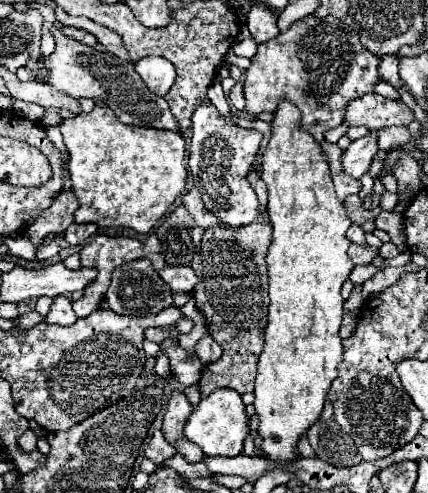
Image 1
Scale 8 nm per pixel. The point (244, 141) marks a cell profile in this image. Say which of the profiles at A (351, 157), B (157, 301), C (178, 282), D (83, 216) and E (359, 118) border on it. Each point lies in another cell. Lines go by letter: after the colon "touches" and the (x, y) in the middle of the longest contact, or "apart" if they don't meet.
A: apart
B: apart
C: apart
D: touches (189, 173)
E: apart

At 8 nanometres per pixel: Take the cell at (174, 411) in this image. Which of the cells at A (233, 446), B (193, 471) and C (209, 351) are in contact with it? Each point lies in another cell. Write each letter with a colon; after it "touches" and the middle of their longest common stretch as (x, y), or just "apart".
A: touches (189, 438)
B: touches (186, 459)
C: apart

